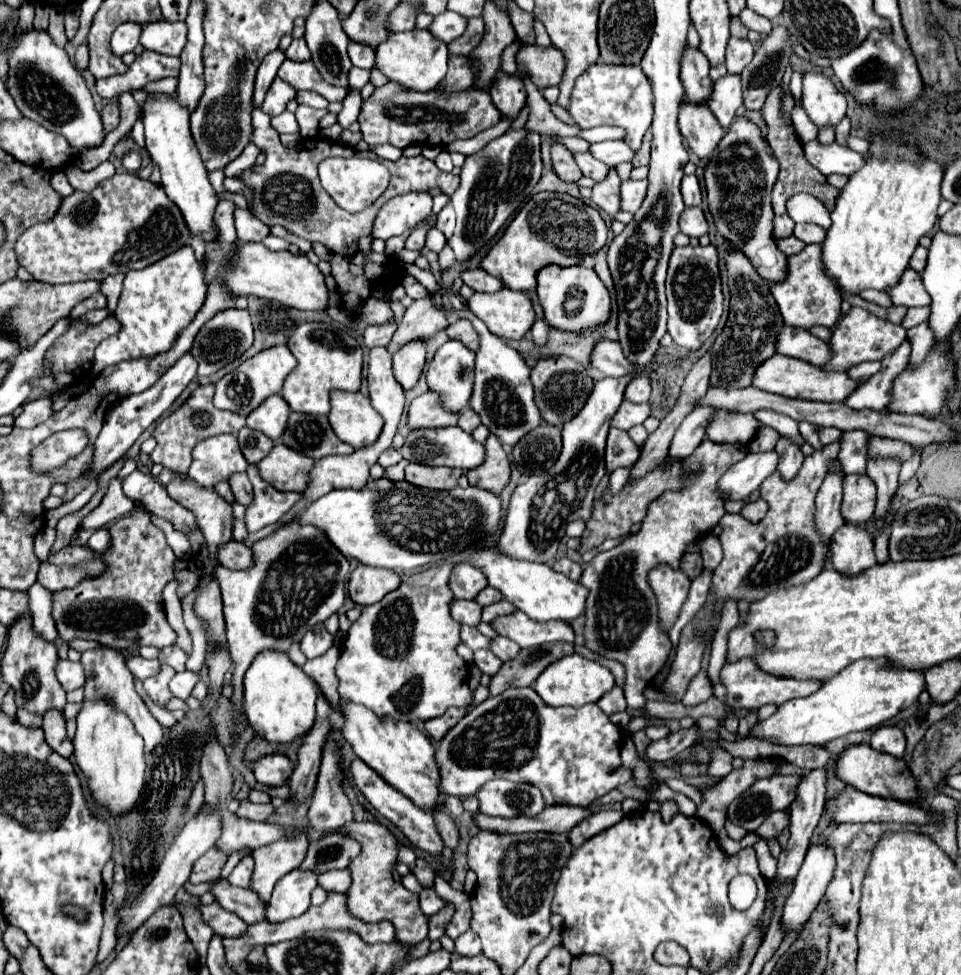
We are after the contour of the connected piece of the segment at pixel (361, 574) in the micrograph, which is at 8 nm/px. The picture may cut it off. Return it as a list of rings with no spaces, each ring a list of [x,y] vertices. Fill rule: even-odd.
[[[358,565],[348,581],[348,595],[356,605],[378,603],[384,595],[398,589],[402,579],[394,571],[386,569],[368,569]]]

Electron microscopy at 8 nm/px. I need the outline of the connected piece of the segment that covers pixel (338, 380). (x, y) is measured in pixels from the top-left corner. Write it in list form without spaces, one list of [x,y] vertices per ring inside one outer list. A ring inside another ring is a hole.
[[[304,323],[288,341],[288,349],[298,359],[298,367],[284,381],[282,397],[292,411],[328,415],[330,391],[358,391],[362,385],[362,347],[352,331],[340,323]]]

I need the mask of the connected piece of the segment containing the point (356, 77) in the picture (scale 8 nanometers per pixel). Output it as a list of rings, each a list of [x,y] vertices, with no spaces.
[[[352,67],[350,69],[350,89],[362,89],[370,81],[370,71]]]

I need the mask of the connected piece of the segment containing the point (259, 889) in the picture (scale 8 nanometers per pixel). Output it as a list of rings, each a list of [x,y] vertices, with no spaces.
[[[296,837],[296,841],[274,841],[272,845],[260,847],[252,853],[254,873],[250,889],[258,893],[260,901],[268,903],[276,881],[300,865],[304,849],[308,849],[308,837]]]

